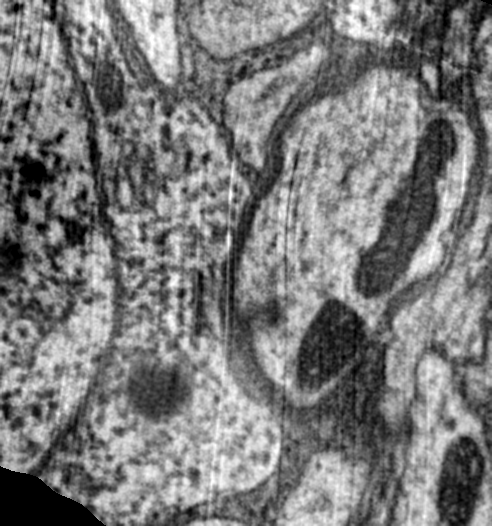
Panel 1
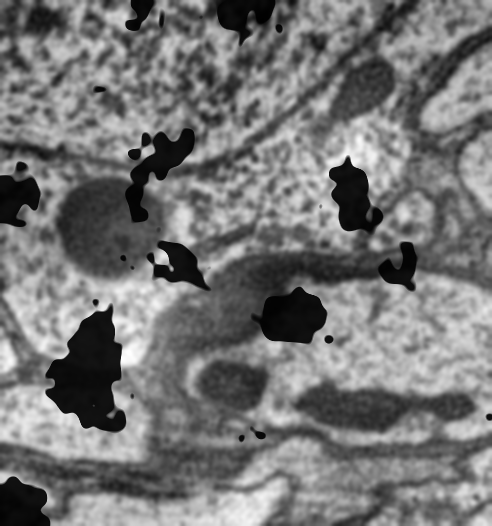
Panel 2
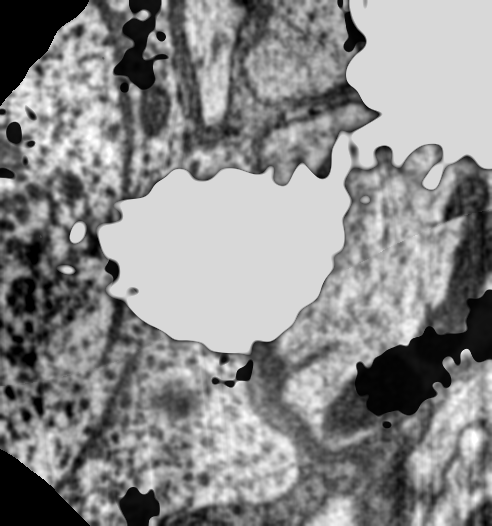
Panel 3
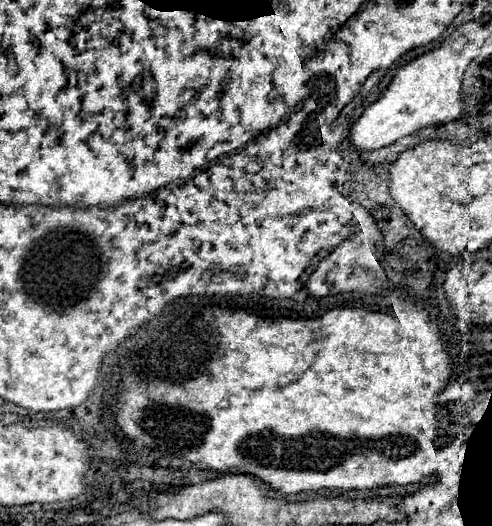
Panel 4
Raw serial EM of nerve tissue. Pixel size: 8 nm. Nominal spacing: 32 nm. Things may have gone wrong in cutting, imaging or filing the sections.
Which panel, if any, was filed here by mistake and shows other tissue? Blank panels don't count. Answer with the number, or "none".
none

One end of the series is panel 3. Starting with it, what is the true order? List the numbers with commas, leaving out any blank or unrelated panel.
3, 1, 4, 2

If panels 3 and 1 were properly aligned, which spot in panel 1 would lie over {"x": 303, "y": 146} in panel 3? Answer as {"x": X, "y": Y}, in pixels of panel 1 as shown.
{"x": 265, "y": 97}

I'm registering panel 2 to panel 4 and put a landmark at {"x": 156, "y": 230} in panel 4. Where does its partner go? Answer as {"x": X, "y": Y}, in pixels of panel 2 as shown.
{"x": 215, "y": 200}

